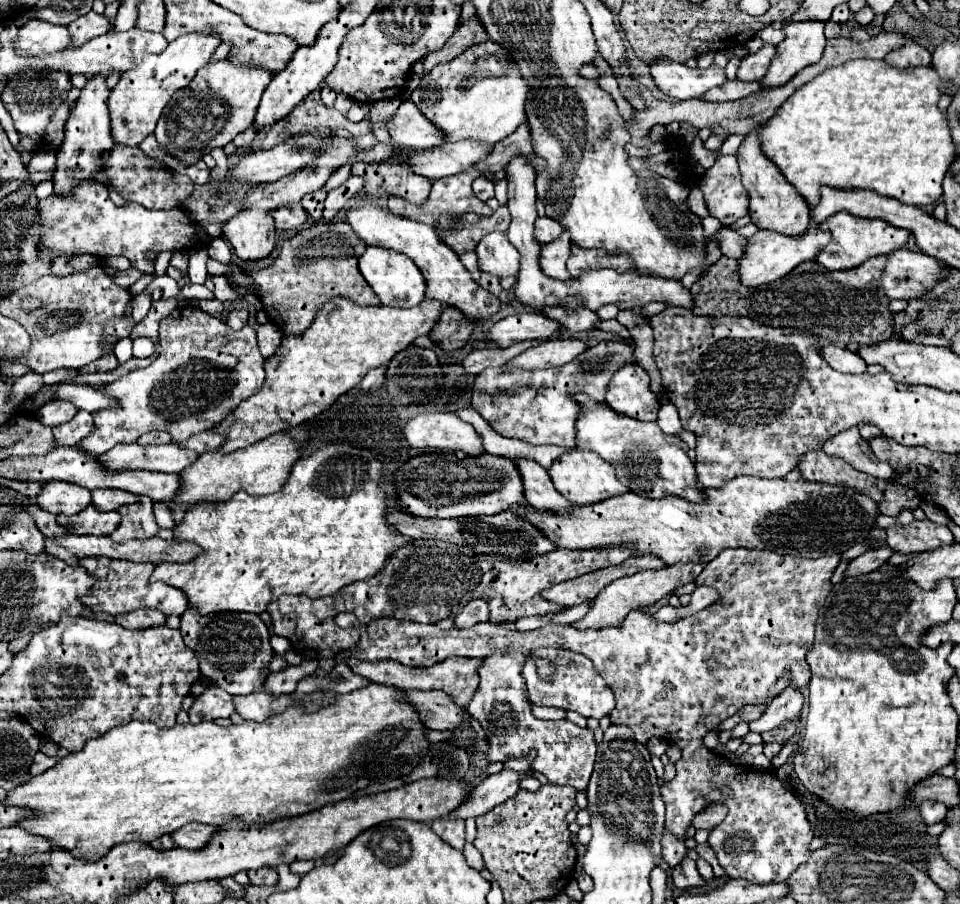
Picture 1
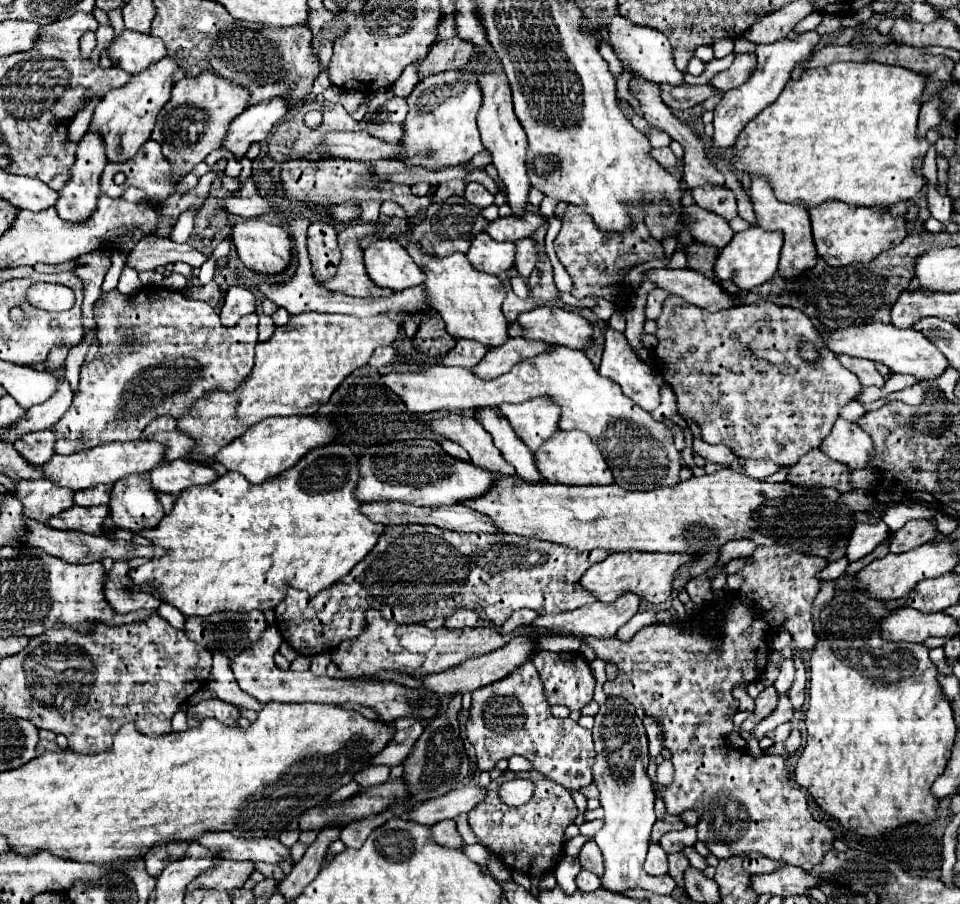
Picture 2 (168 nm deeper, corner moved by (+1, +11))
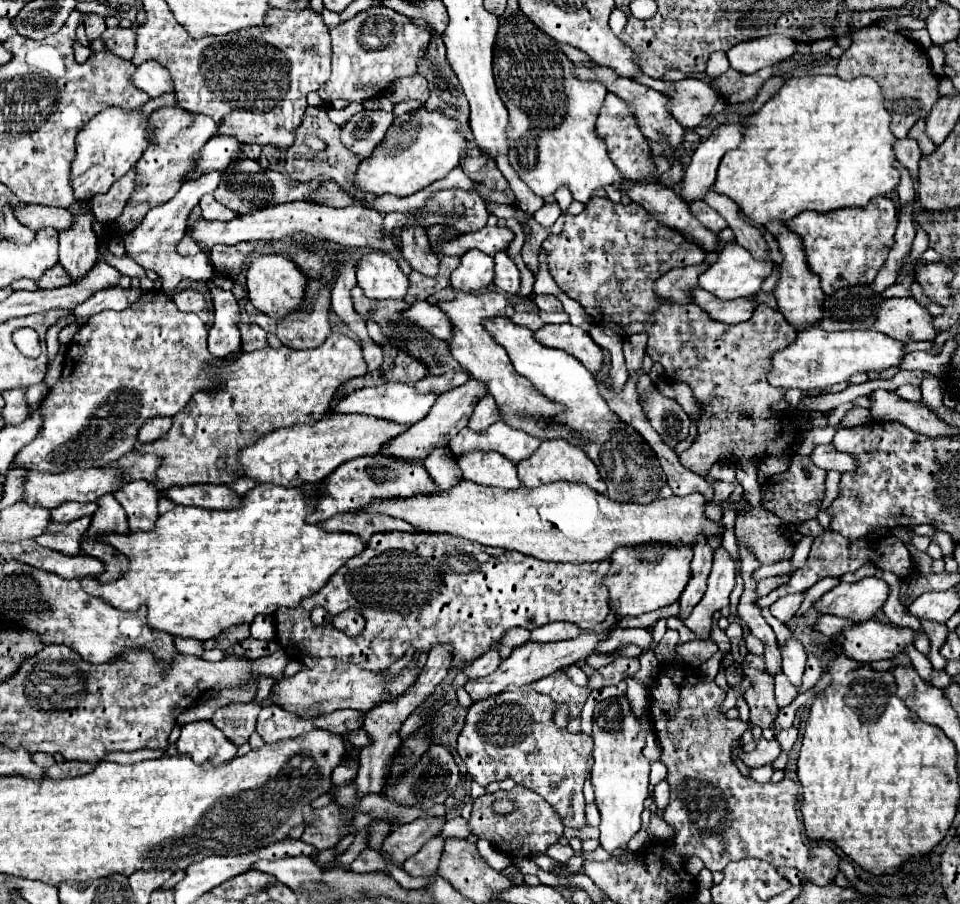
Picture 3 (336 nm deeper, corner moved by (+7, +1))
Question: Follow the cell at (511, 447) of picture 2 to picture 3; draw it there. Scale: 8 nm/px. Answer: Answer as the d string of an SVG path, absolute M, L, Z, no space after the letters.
M485 394L477 402L477 406L473 410L473 416L469 418L469 428L475 430L475 432L481 432L481 430L487 430L497 420L499 420L497 404L493 402L493 398L489 398L489 394Z

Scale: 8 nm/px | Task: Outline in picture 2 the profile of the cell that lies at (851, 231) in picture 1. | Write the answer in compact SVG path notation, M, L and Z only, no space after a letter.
M825 202L809 210L813 224L813 240L821 258L831 266L847 266L853 262L869 262L885 248L899 244L907 236L907 228L901 218L883 214L877 206L849 206L845 202Z

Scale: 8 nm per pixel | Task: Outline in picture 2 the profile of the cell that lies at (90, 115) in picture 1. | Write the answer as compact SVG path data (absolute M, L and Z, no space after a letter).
M87 130L79 144L77 144L77 152L75 152L75 164L71 166L71 176L67 180L67 184L59 190L59 198L57 198L57 212L59 216L63 216L63 220L71 220L71 222L83 222L91 216L91 212L95 210L97 198L101 196L101 188L99 188L99 176L103 172L103 166L107 162L105 156L105 148L103 148L103 138L97 136L99 132Z

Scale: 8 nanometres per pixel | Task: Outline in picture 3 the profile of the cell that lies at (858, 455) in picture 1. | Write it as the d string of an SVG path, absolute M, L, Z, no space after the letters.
M831 444L825 446L815 446L815 450L809 456L815 466L823 470L837 470L837 472L851 472L855 468L855 458L851 454L837 452Z

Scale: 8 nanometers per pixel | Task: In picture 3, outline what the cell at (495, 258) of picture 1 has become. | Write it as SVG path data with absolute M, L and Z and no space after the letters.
M469 250L461 256L461 264L451 274L451 288L465 292L479 292L493 282L493 258L481 250Z

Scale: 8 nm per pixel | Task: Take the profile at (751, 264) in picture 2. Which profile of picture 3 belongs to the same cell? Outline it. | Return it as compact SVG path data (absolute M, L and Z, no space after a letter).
M729 242L719 252L717 262L699 276L699 286L703 290L723 298L723 300L735 300L735 298L757 294L761 284L763 284L763 280L769 276L771 270L773 270L771 262L759 262L743 246L739 246L737 242Z

